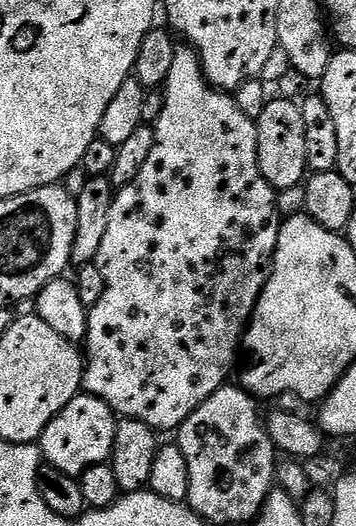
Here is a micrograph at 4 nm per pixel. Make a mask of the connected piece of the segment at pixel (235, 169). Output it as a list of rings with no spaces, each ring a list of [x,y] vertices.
[[[178,45],[174,48],[172,70],[168,72],[162,91],[164,109],[160,117],[152,124],[154,144],[144,169],[115,194],[114,204],[108,213],[108,230],[104,232],[104,242],[96,260],[100,274],[104,276],[104,293],[96,305],[89,308],[88,333],[84,344],[84,370],[82,385],[87,395],[100,397],[107,403],[115,416],[123,419],[144,421],[144,425],[154,428],[159,433],[177,432],[185,419],[192,414],[212,393],[227,386],[230,370],[234,367],[234,358],[239,358],[240,348],[246,333],[254,306],[258,304],[260,293],[266,287],[274,265],[274,250],[278,240],[280,216],[275,203],[276,192],[270,182],[260,173],[258,164],[258,124],[255,120],[244,117],[227,92],[210,86],[202,74],[202,63],[194,48],[189,45]]]

